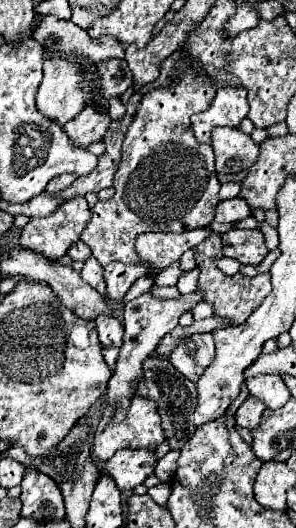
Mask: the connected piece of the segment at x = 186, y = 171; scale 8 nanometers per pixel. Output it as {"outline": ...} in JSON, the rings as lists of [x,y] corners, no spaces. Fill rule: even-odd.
{"outline":[[[182,52],[182,58],[180,58],[180,62],[178,62],[178,80],[176,80],[174,84],[170,84],[170,86],[164,86],[164,88],[160,88],[160,90],[152,90],[152,92],[148,92],[148,94],[140,100],[138,112],[136,112],[134,120],[130,122],[128,132],[126,132],[126,138],[124,138],[124,144],[122,144],[122,162],[120,162],[120,168],[118,168],[118,172],[116,172],[116,176],[114,176],[114,190],[116,190],[116,194],[114,194],[108,202],[98,200],[96,206],[90,208],[92,218],[90,218],[90,222],[86,224],[84,232],[80,234],[80,240],[86,242],[86,244],[92,248],[92,256],[94,256],[102,266],[106,266],[106,264],[110,264],[110,262],[138,264],[140,258],[138,258],[138,252],[136,252],[136,248],[134,248],[134,240],[136,240],[136,236],[140,236],[142,232],[176,232],[176,234],[182,234],[182,232],[186,232],[186,230],[194,230],[194,228],[202,228],[202,226],[212,224],[216,204],[220,202],[218,192],[220,192],[220,186],[222,186],[222,184],[218,182],[218,176],[216,176],[216,168],[214,168],[214,152],[212,152],[210,144],[200,144],[200,142],[194,138],[192,124],[190,124],[190,116],[196,114],[196,112],[206,110],[206,108],[210,106],[210,102],[214,100],[214,96],[216,96],[216,86],[214,86],[214,82],[206,76],[206,72],[202,70],[202,64],[198,64],[194,58],[190,58],[188,52]]]}

